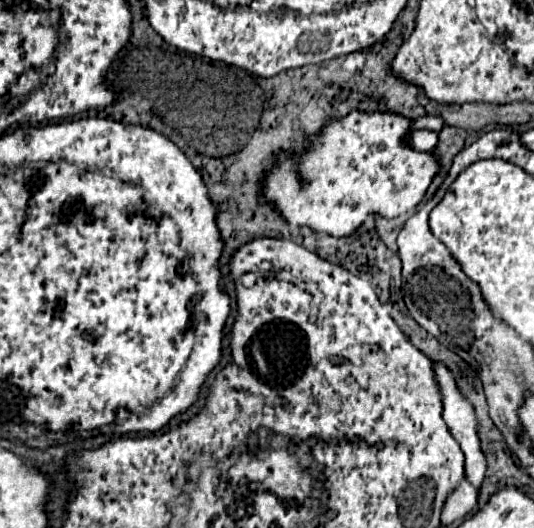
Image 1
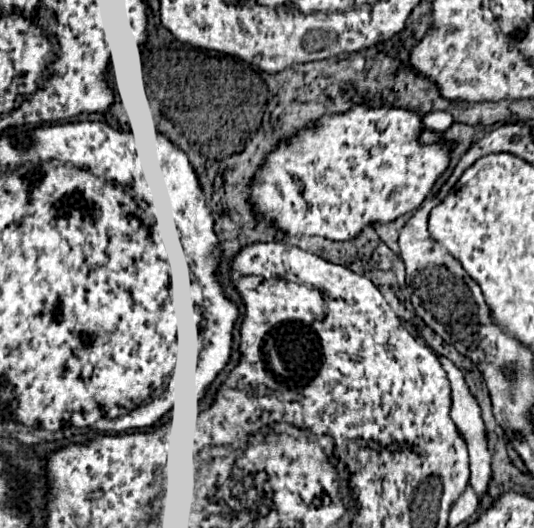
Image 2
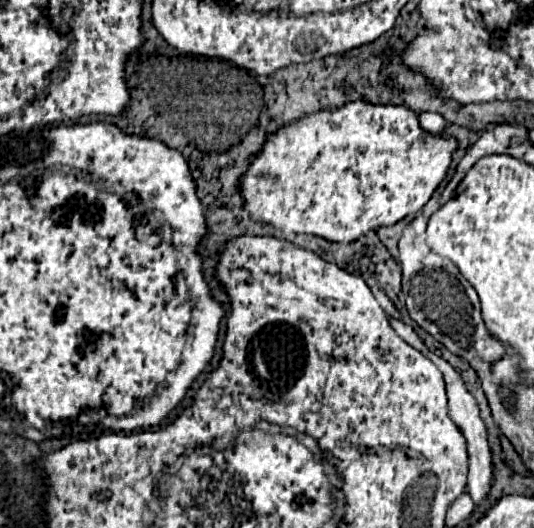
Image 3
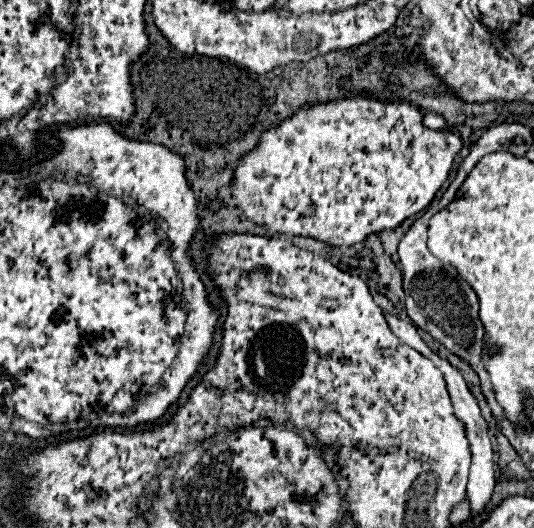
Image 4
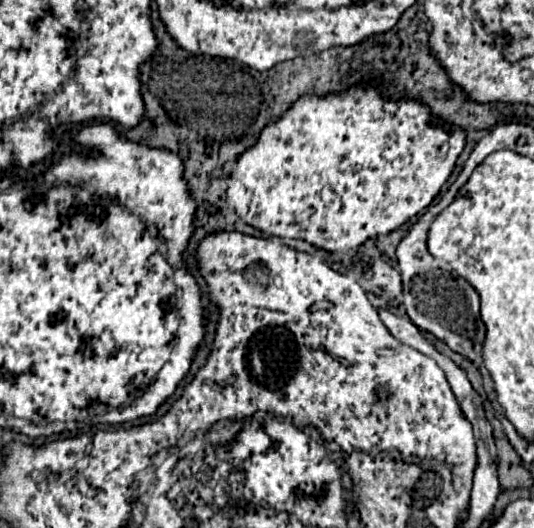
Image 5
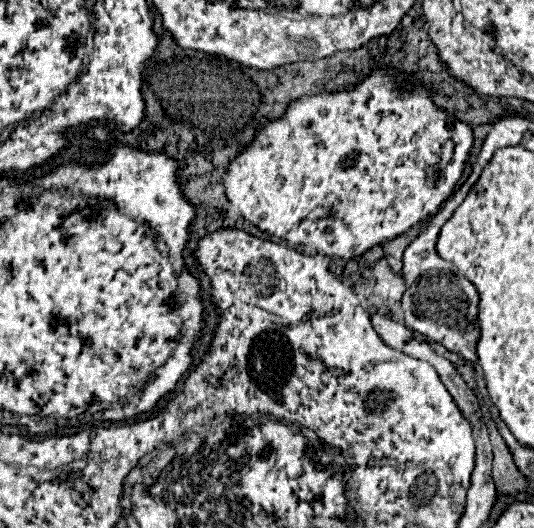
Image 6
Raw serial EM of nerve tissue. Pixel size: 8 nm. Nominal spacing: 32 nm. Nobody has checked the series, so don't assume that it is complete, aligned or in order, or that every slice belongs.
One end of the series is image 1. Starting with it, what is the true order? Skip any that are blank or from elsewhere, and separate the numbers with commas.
1, 2, 3, 4, 5, 6

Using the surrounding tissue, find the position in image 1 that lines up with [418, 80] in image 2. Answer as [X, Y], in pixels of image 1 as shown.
[408, 81]

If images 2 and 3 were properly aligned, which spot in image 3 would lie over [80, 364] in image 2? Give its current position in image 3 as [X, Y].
[85, 362]

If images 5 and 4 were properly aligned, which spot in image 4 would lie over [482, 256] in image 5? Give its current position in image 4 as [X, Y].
[481, 258]

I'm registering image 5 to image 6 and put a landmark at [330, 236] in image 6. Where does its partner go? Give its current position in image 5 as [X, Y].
[324, 234]

